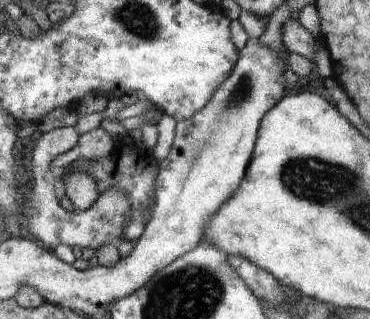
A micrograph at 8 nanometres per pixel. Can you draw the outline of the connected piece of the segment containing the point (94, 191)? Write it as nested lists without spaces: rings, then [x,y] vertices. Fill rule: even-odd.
[[[82,169],[70,171],[63,182],[76,212],[88,210],[100,195],[94,177]]]

